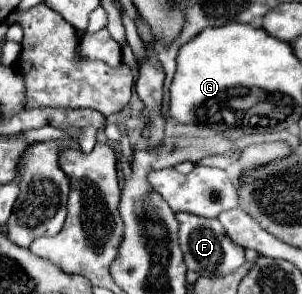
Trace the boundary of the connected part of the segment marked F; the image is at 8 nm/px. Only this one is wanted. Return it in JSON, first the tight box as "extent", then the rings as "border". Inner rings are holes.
{"extent":[177,212,247,278],"border":[[[179,212],[177,220],[179,220],[179,244],[183,250],[187,270],[197,272],[199,276],[219,278],[219,276],[227,276],[227,274],[235,272],[237,268],[241,268],[247,262],[245,248],[237,246],[235,242],[231,242],[231,238],[225,236],[225,230],[219,220],[201,218],[201,216],[187,214],[187,212]]]}

